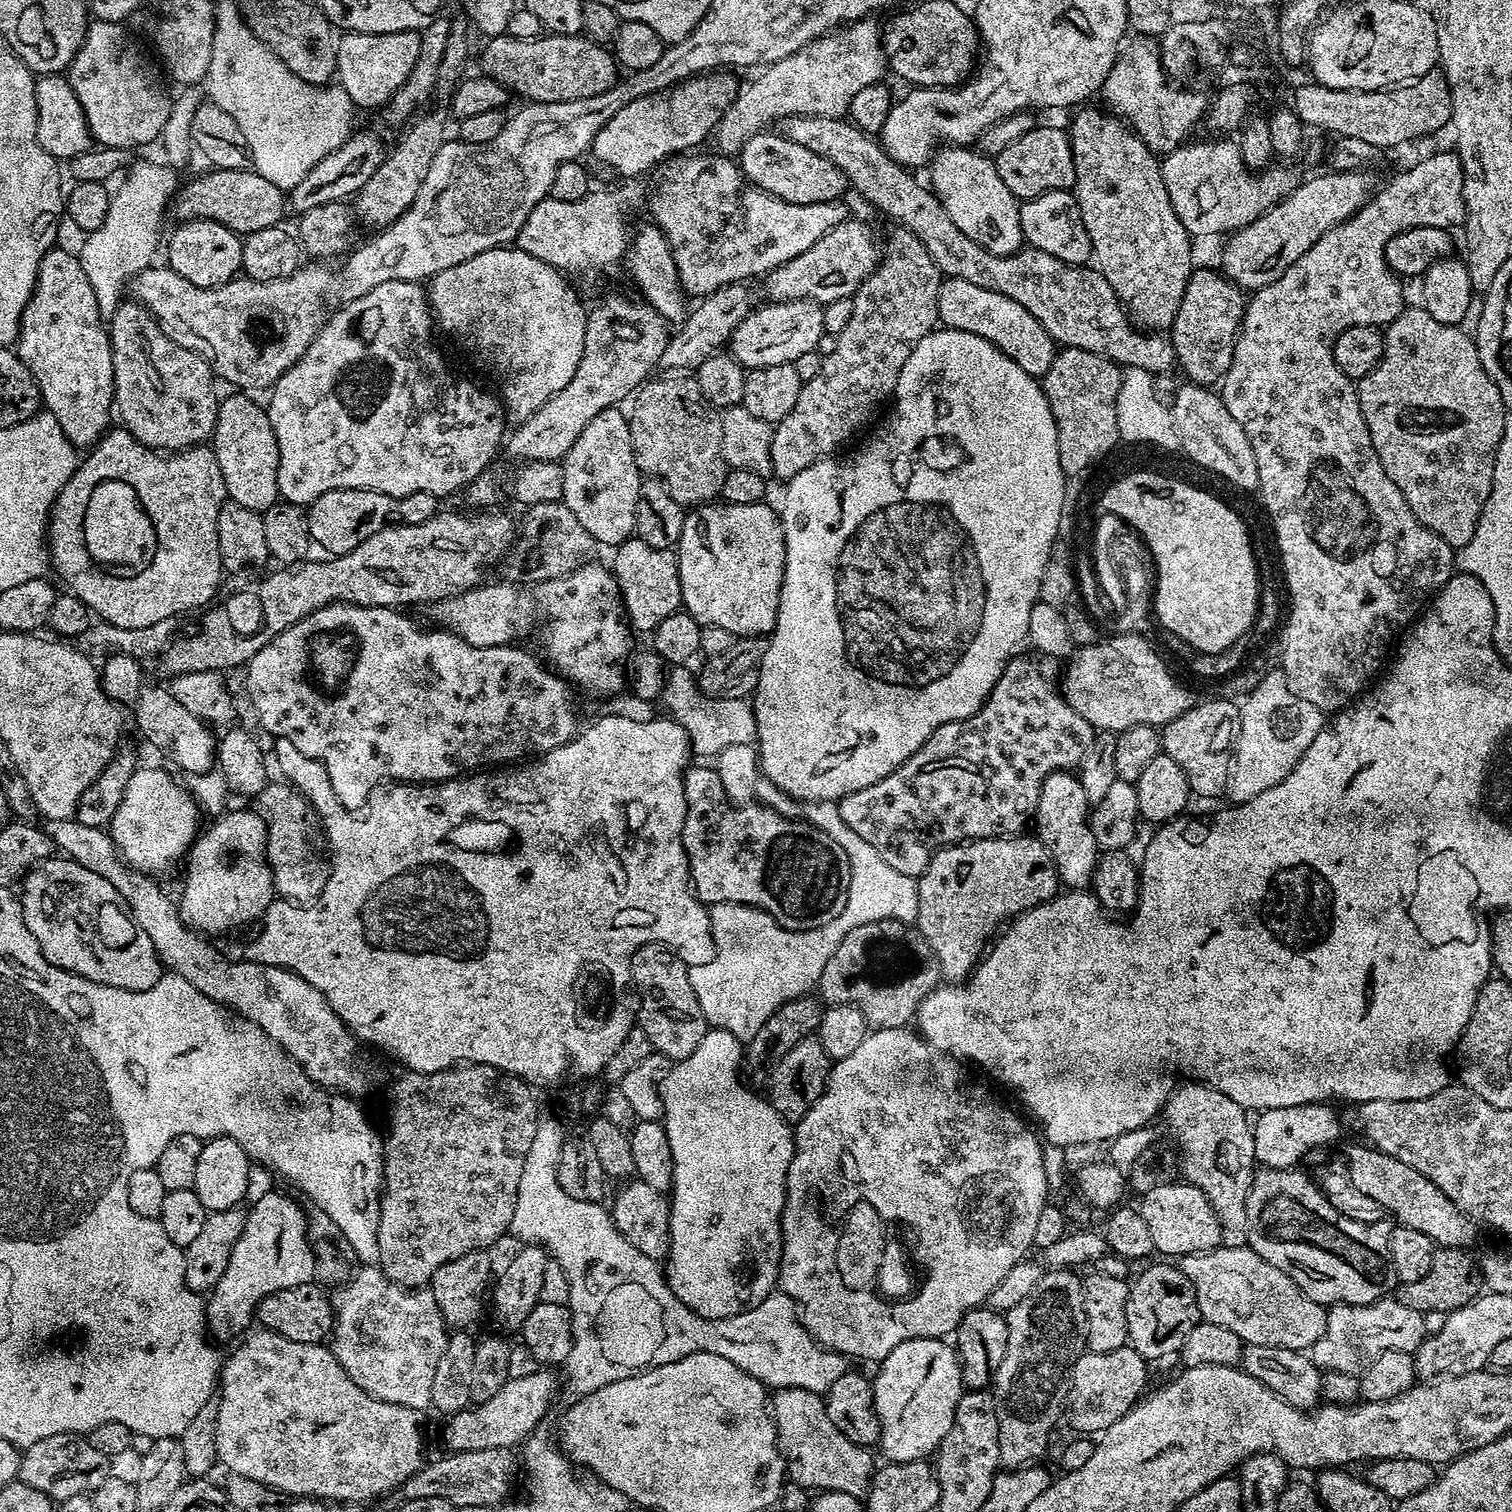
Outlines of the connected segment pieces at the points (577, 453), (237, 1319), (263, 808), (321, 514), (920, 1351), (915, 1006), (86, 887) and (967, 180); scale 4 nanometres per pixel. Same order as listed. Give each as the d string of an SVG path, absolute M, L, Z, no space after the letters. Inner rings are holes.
M619 407L607 408L596 415L562 461L562 503L574 510L574 518L590 530L600 546L619 546L633 539L636 531L642 473L632 445L629 417L620 411Z
M264 1192L247 1209L244 1229L230 1250L230 1260L222 1278L206 1296L204 1313L208 1319L208 1330L213 1341L232 1340L243 1337L253 1327L256 1308L270 1294L278 1290L290 1290L294 1286L310 1284L316 1280L316 1259L308 1241L308 1218L303 1207L299 1208L288 1196L280 1192Z
M270 782L258 797L259 811L268 823L268 842L266 845L266 864L270 869L270 884L283 899L303 906L313 900L319 900L328 881L330 856L326 851L324 825L320 823L319 812L313 812L311 804L287 782Z
M347 488L346 490L330 490L322 494L307 509L306 517L311 543L318 549L325 548L329 557L344 556L370 534L378 534L378 530L390 524L417 524L426 522L437 515L438 497L434 494L410 494L409 496L391 496L374 490Z
M914 1338L910 1342L902 1342L902 1346L894 1346L894 1350L879 1361L877 1368L880 1369L872 1380L872 1403L876 1406L876 1417L880 1423L878 1448L884 1451L883 1459L894 1464L928 1460L940 1447L942 1438L950 1434L956 1407L966 1391L955 1347L944 1338Z
M879 920L850 930L838 942L834 954L822 966L818 996L828 1006L855 1004L864 1011L869 1029L906 1028L917 1019L920 1003L941 980L934 950L919 930L900 920Z
M49 858L44 863L37 864L24 877L24 893L19 893L18 896L26 930L34 934L41 954L54 966L102 986L114 986L127 992L150 990L150 986L154 986L154 982L161 978L162 965L154 946L150 946L150 938L140 932L118 890L114 890L114 886L110 886L106 878L98 878L98 874L86 870L86 866L78 866L78 862L67 858L56 859Z
M944 146L930 161L932 181L930 187L946 206L946 214L954 226L974 238L978 246L990 250L995 256L1009 256L1025 247L1024 231L1020 221L1021 201L1002 182L995 163L983 152L972 146Z

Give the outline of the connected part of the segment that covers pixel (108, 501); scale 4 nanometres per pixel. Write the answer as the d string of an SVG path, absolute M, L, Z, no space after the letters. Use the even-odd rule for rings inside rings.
M106 476L90 490L90 500L92 504L86 520L86 536L92 554L120 574L140 570L152 556L154 540L164 538L164 524L146 520L142 506L138 508L136 504L134 482Z

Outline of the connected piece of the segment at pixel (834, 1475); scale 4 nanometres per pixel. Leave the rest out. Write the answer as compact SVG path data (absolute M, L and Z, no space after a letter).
M801 1388L775 1389L770 1396L770 1411L776 1427L776 1442L780 1445L786 1472L792 1482L817 1493L838 1492L857 1498L867 1493L874 1471L871 1451L850 1441L834 1422L830 1422L826 1400L821 1393Z

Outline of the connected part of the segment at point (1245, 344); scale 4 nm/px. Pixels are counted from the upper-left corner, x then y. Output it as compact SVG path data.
M1455 151L1436 152L1433 156L1418 161L1413 168L1401 176L1394 177L1381 192L1379 189L1350 219L1334 226L1334 230L1330 230L1314 246L1310 246L1310 250L1306 250L1306 254L1302 254L1302 258L1298 258L1298 262L1294 262L1294 266L1290 266L1282 274L1282 278L1270 282L1270 286L1257 288L1251 293L1244 308L1244 321L1240 324L1240 333L1236 336L1234 358L1230 362L1230 370L1222 381L1222 389L1224 388L1222 399L1226 410L1230 410L1230 414L1234 414L1234 422L1238 422L1242 430L1246 430L1246 438L1250 438L1250 446L1254 450L1254 462L1258 462L1260 483L1258 495L1264 503L1265 510L1268 511L1269 518L1272 519L1272 528L1276 531L1276 544L1280 547L1280 560L1284 563L1284 580L1288 583L1286 596L1287 599L1288 596L1292 599L1292 609L1289 612L1287 609L1286 619L1278 632L1278 637L1280 636L1278 664L1286 678L1286 686L1290 686L1294 695L1302 698L1302 702L1310 702L1310 706L1318 706L1325 714L1335 714L1349 707L1381 675L1398 637L1421 615L1425 605L1439 593L1444 583L1454 574L1454 549L1442 537L1434 534L1434 530L1418 522L1402 490L1398 490L1398 486L1394 486L1394 482L1386 474L1370 442L1370 430L1366 426L1366 418L1362 418L1357 385L1340 369L1334 356L1335 342L1338 334L1342 334L1342 330L1350 330L1350 326L1363 324L1387 326L1404 311L1406 301L1404 301L1404 288L1400 285L1403 284L1401 277L1392 271L1384 257L1390 238L1411 228L1426 226L1452 230L1455 229L1455 224L1463 225L1465 220L1464 166L1459 155Z

